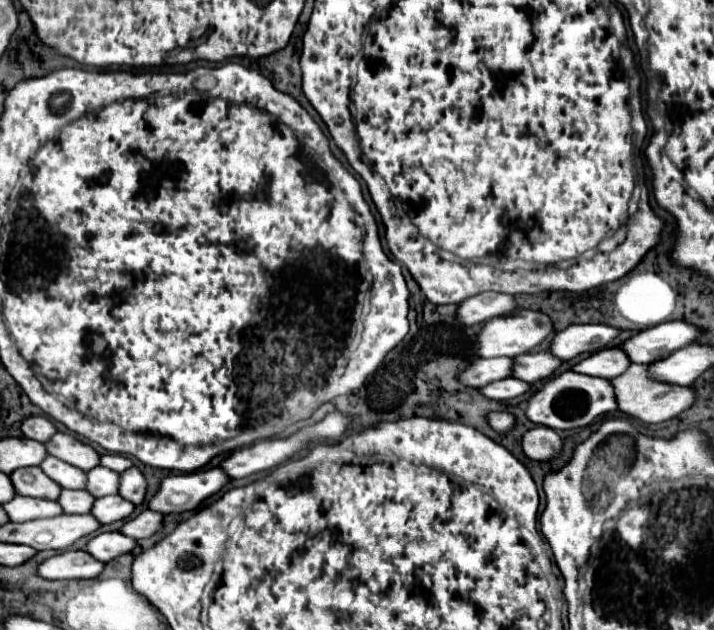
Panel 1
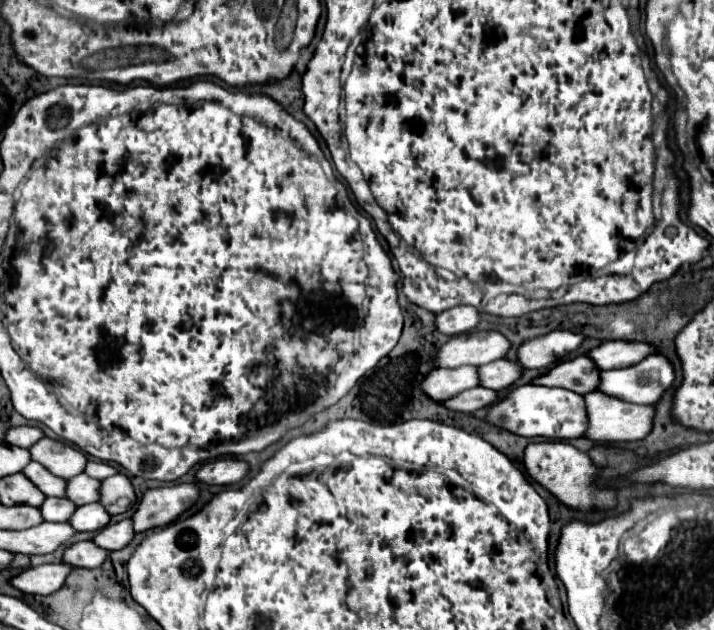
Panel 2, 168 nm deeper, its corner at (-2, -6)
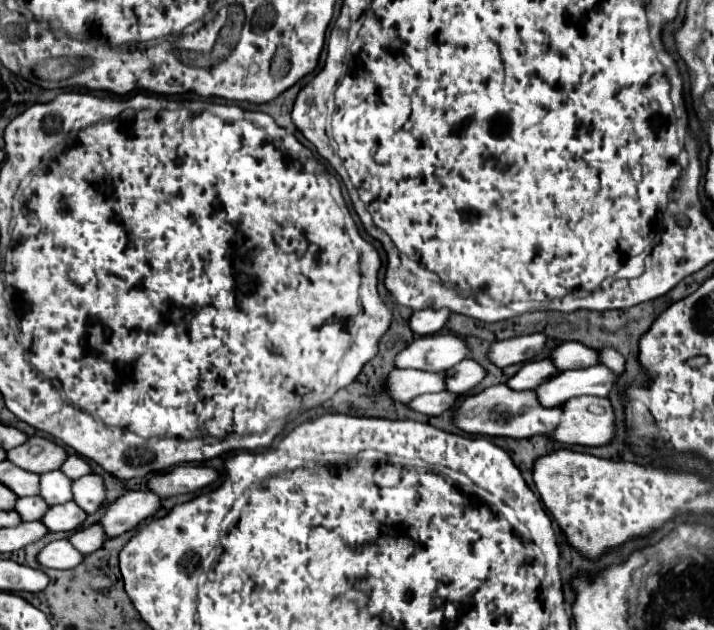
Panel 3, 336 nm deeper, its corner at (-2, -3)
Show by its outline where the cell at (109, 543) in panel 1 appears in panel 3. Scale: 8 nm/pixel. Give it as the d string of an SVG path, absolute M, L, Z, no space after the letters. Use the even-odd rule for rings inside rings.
M67 539L53 541L39 553L39 563L43 567L51 567L51 569L73 569L83 559L85 559L85 555L77 553L77 549L73 549L73 545L69 545Z

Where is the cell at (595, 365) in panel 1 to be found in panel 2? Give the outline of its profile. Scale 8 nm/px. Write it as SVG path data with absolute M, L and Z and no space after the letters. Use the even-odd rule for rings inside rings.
M577 356L575 360L557 364L547 374L531 380L531 384L565 388L577 394L587 394L587 392L593 392L593 384L597 384L597 368L593 368L593 362L589 358Z

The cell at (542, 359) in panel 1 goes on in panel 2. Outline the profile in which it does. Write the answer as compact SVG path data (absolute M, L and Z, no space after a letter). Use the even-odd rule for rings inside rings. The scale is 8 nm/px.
M505 358L495 360L491 364L479 366L477 374L479 374L479 386L483 388L491 388L491 390L505 390L511 384L515 384L515 380L521 376L521 364L517 362L509 362Z

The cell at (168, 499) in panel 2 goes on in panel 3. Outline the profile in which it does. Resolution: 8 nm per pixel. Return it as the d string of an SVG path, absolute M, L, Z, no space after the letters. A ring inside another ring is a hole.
M129 491L109 505L101 525L105 527L107 537L117 537L125 531L135 529L145 519L153 517L161 507L163 497L157 497L153 491Z

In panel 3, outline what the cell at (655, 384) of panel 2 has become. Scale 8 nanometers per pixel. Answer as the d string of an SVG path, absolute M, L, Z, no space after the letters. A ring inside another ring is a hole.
M595 365L587 369L575 369L559 373L557 377L545 381L539 385L537 397L539 403L545 407L555 407L571 397L579 395L595 395L595 397L609 397L609 393L615 389L621 375L613 373L605 365Z

